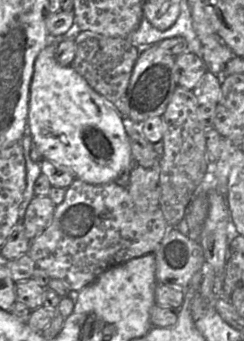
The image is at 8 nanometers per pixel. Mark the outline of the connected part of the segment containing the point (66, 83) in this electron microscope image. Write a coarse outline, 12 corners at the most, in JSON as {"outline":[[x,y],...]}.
{"outline":[[48,44],[27,132],[94,185],[134,165],[124,118]]}

